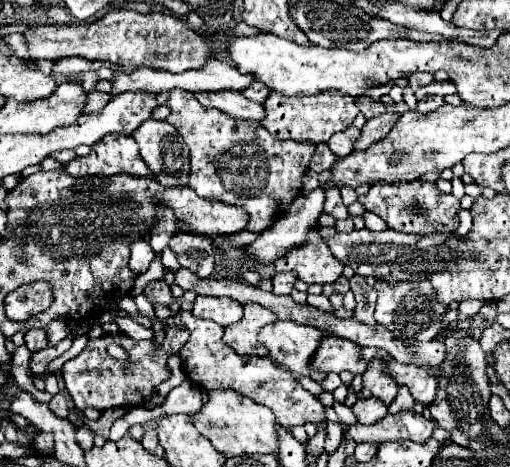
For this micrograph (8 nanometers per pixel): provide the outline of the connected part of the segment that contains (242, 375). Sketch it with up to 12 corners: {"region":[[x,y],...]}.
{"region":[[180,312],[180,358],[200,388],[234,388],[284,428],[324,406],[270,358],[236,354],[224,328]]}

